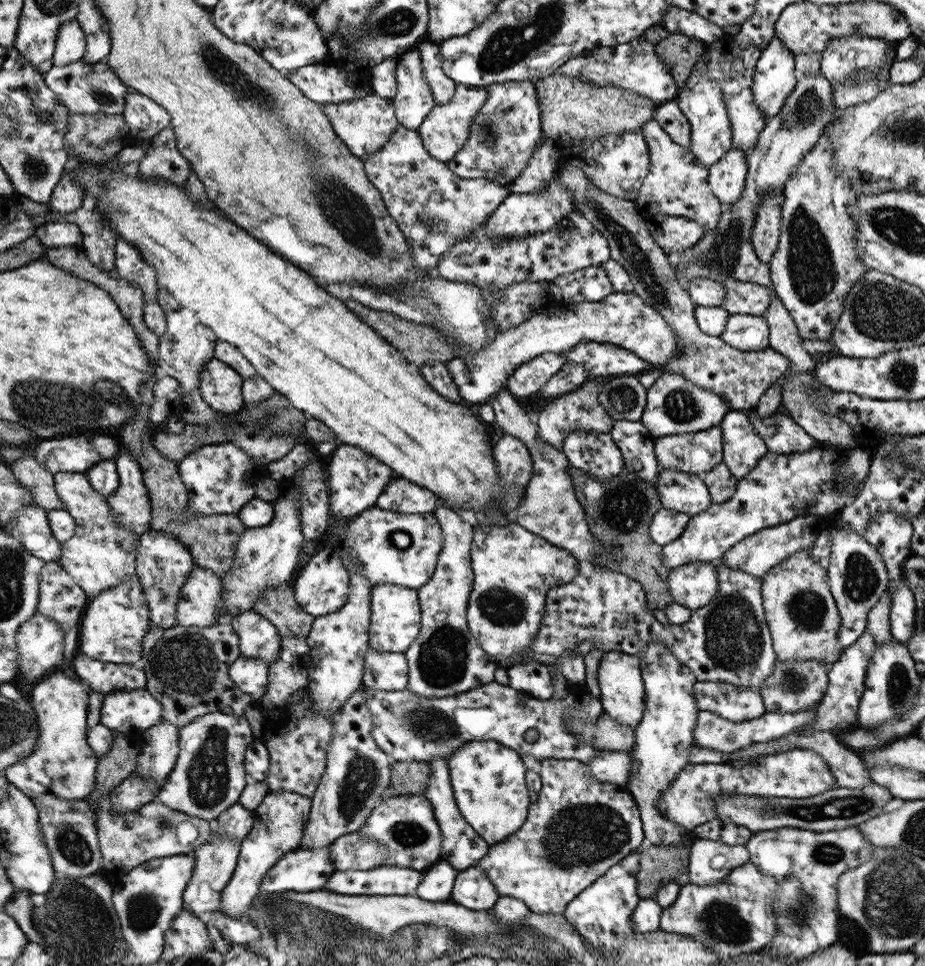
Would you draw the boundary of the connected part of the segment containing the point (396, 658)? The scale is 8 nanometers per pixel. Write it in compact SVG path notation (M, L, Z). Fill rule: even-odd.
M370 646L365 654L363 686L390 692L404 690L408 671L405 653L378 652Z

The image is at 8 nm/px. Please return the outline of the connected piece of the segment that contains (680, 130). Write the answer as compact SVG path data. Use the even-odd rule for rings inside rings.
M675 99L657 105L653 117L658 121L658 124L663 126L673 142L684 148L691 147L691 126Z

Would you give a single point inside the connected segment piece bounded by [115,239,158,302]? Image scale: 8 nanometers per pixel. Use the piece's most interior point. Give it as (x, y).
(130, 265)

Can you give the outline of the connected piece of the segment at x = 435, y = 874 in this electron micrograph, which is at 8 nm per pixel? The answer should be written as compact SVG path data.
M439 861L424 871L423 880L414 893L430 902L450 901L459 870L448 862Z

